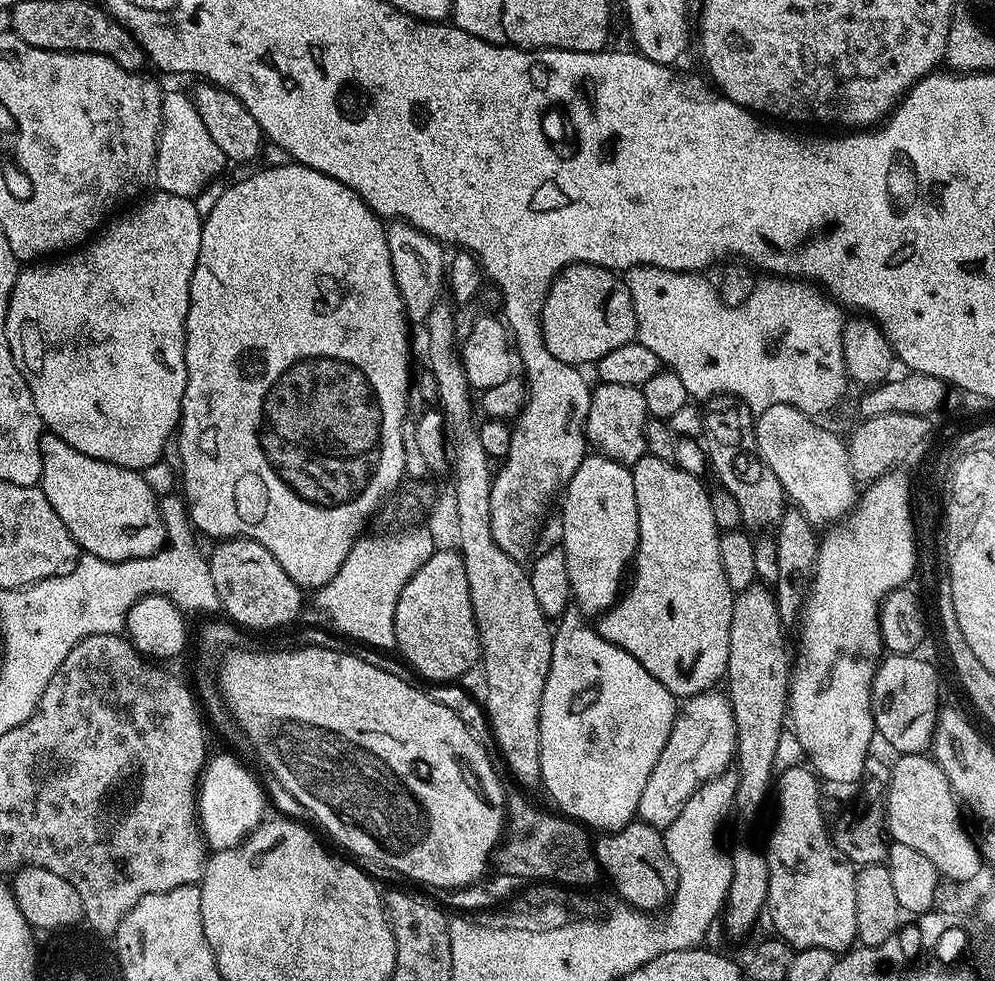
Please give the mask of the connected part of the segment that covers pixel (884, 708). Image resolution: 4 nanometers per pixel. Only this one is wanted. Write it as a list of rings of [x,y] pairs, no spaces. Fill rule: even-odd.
[[[888,654],[876,667],[872,683],[872,721],[876,723],[876,732],[893,748],[896,754],[924,754],[931,749],[932,735],[936,733],[936,718],[942,711],[940,704],[940,680],[936,677],[936,668],[919,660],[919,655],[898,656]]]

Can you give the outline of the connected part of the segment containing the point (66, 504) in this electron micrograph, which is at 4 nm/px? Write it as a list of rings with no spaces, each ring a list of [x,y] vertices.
[[[51,434],[40,437],[40,457],[42,474],[38,487],[46,494],[46,502],[54,506],[54,514],[58,514],[66,530],[70,530],[76,545],[87,555],[103,560],[133,560],[152,556],[165,547],[164,518],[160,515],[157,494],[146,484],[137,469],[114,466],[86,454],[78,454],[78,450]]]

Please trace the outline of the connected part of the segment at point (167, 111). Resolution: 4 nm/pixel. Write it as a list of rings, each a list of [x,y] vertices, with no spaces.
[[[165,91],[160,115],[160,141],[156,147],[155,187],[166,194],[193,197],[198,214],[203,218],[210,214],[210,210],[214,210],[218,198],[222,198],[225,185],[208,183],[224,167],[226,167],[226,161],[222,150],[214,146],[214,138],[210,138],[202,118],[198,118],[198,110],[191,95],[187,91]]]

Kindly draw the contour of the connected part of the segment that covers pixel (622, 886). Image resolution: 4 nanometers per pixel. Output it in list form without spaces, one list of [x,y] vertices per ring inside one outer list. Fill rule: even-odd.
[[[637,818],[617,832],[599,838],[601,840],[597,839],[594,844],[596,860],[603,875],[612,879],[617,892],[615,895],[623,903],[631,904],[641,912],[652,914],[667,909],[672,897],[676,895],[680,875],[672,861],[670,846],[664,840],[663,831]]]

